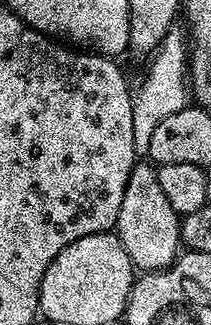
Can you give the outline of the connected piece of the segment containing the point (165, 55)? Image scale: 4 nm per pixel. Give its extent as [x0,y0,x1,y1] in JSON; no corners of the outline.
[132,30,192,153]

